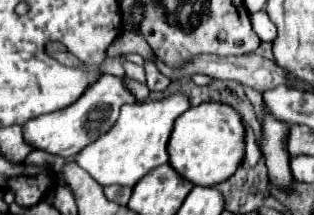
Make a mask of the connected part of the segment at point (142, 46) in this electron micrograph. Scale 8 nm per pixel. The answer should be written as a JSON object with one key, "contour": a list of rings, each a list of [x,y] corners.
{"contour":[[[124,31],[124,33],[106,49],[106,57],[120,57],[122,53],[140,53],[142,57],[154,59],[154,53],[152,53],[152,49],[148,47],[148,43],[144,41],[144,37],[140,37],[140,33],[130,33],[130,31]]]}

